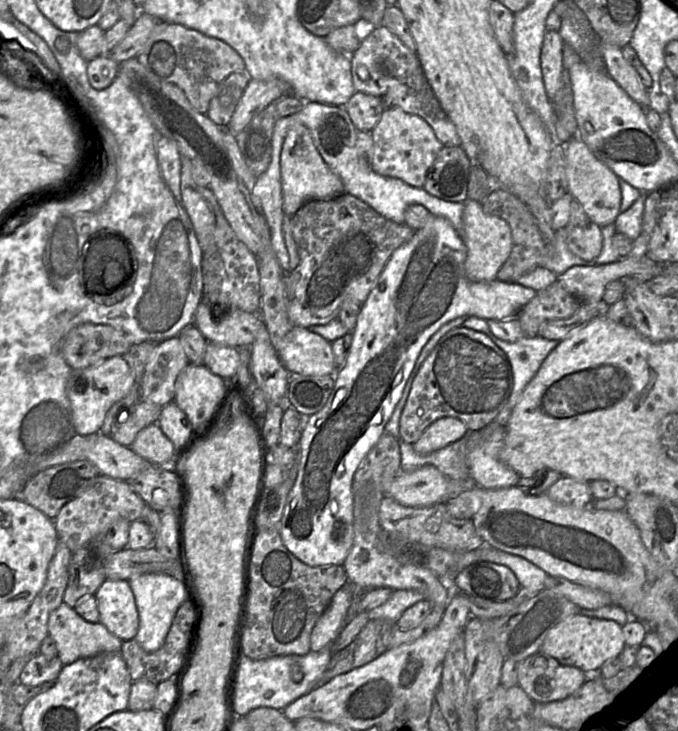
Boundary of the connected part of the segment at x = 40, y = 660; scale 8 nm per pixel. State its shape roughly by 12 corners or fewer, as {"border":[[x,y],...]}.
{"border":[[33,655],[21,670],[28,686],[56,680],[64,664],[57,657]]}

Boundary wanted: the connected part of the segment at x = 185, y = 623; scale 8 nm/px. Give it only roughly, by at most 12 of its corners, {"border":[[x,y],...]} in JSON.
{"border":[[197,607],[178,608],[163,646],[148,653],[123,641],[132,681],[159,684],[185,663],[197,626]]}

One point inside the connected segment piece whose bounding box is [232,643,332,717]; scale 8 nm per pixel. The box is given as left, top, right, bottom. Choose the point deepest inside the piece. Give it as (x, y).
(288, 677)

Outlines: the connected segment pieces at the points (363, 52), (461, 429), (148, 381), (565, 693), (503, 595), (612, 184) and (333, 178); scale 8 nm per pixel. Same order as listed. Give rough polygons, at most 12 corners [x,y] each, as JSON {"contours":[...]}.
{"contours":[[[377,26],[351,55],[356,92],[461,144],[416,52]],[[460,419],[430,424],[412,446],[427,455],[467,437]],[[178,336],[156,343],[137,389],[161,408],[188,364]],[[537,652],[517,664],[535,703],[565,699],[586,673]],[[488,561],[456,574],[454,590],[491,602],[521,589],[511,569]],[[577,136],[568,193],[600,227],[620,214],[619,178]],[[294,125],[280,155],[285,216],[344,193],[309,129]]]}

